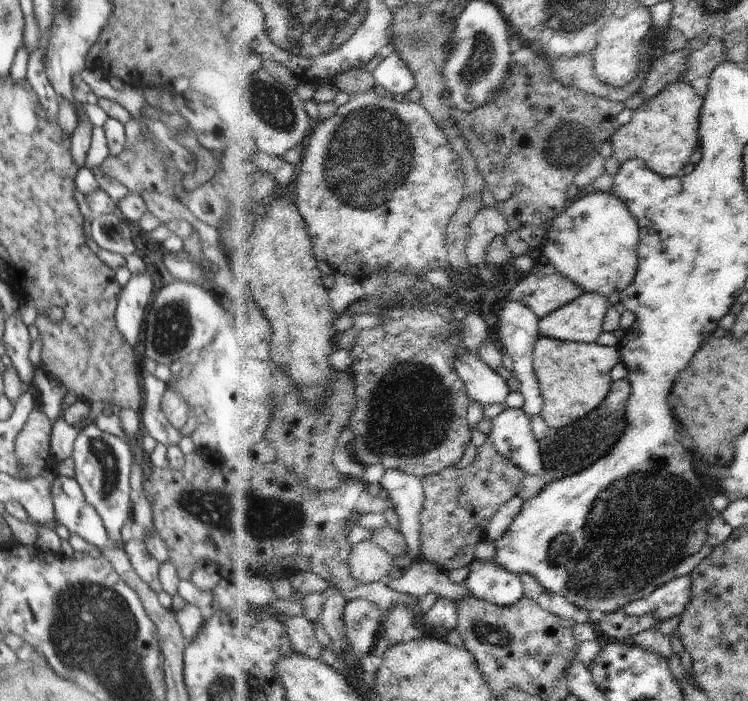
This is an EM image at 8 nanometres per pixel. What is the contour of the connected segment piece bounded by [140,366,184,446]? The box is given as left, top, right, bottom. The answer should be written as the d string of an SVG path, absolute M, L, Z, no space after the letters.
M146 366L140 374L143 391L143 406L140 412L144 434L148 434L156 443L163 443L166 446L178 444L180 438L184 436L168 420L167 410L162 403L168 384L155 378L150 373L149 366Z

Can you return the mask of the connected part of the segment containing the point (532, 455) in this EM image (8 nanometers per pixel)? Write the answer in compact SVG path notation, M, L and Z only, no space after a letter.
M506 408L494 418L494 433L487 440L513 464L529 475L544 472L542 448L533 430L533 420L523 409Z

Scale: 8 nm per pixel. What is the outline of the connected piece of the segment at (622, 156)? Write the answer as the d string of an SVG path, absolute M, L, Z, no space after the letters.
M680 80L671 83L657 98L646 101L636 111L630 124L618 130L610 141L615 156L622 164L640 158L646 160L650 169L661 176L678 177L678 170L690 162L690 156L698 148L698 122L701 122L702 104L705 104L705 99L694 92L690 83Z

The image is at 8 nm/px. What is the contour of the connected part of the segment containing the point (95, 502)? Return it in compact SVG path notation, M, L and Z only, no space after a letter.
M93 423L78 431L71 458L75 463L74 478L80 486L84 499L100 516L110 542L124 547L126 543L121 538L120 530L127 521L131 520L133 506L130 501L129 484L133 464L131 447L124 440L102 432Z

